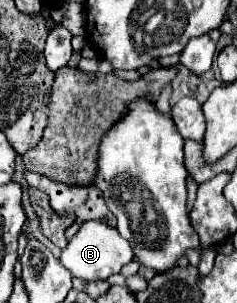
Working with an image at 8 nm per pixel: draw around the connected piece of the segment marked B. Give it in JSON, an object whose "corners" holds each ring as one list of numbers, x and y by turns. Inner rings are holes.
{"corners":[[87,221,81,225,79,233,69,241,69,245,61,253,61,265,71,271,73,277,83,281,99,281,107,279,121,271,123,265,127,265,133,259,133,249,127,239,123,239,113,227,109,227,103,221]]}

